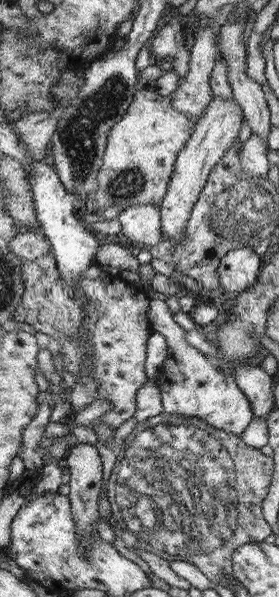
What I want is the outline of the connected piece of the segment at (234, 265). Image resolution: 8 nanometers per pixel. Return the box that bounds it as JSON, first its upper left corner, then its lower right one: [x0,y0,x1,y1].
[218,245,262,293]

